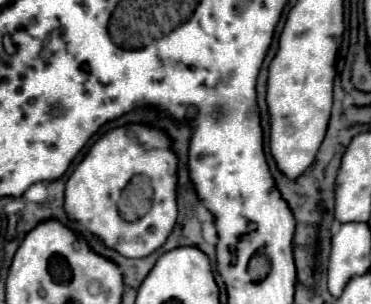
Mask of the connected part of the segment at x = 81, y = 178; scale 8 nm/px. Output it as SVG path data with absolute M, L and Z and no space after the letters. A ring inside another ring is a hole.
M125 125L99 137L87 151L67 181L65 211L71 219L83 223L101 241L125 257L147 257L161 247L177 221L177 167L179 157L171 149L171 137L163 129L149 125ZM133 175L147 175L153 185L153 207L137 221L125 221L119 215L117 201Z

